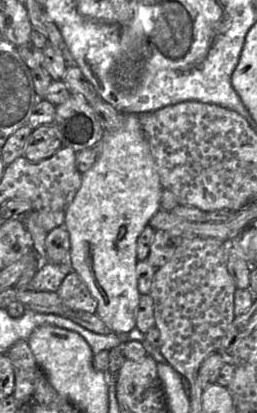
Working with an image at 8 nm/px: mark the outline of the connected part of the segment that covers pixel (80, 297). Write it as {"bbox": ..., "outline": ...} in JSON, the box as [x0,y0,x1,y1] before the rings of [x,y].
{"bbox":[56,271,97,314],"outline":[[[71,271],[63,279],[56,293],[71,309],[91,314],[96,313],[97,301],[75,271]]]}

